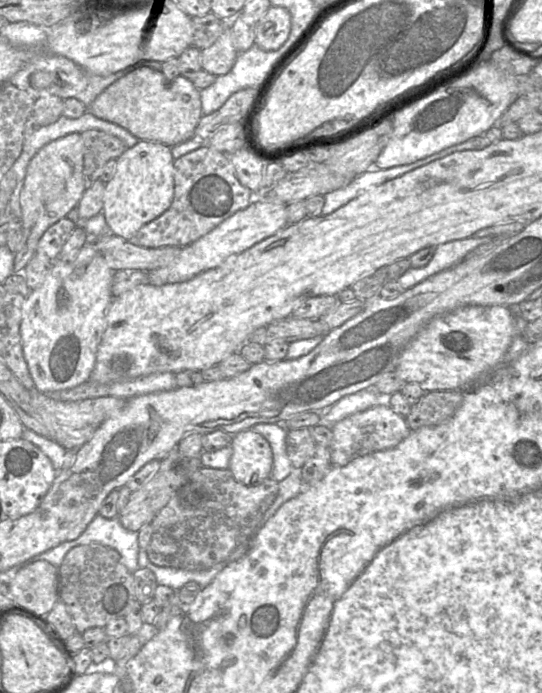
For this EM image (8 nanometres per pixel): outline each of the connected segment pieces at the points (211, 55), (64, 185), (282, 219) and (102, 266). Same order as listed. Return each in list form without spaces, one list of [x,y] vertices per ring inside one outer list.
[[[228,27],[213,46],[201,51],[203,70],[215,76],[229,73],[239,56]]]
[[[71,133],[43,146],[27,166],[20,193],[23,248],[14,259],[15,272],[22,272],[34,257],[39,240],[45,231],[67,217],[80,201],[84,191],[83,140],[81,133]]]
[[[255,198],[247,208],[236,212],[206,235],[181,248],[180,254],[169,265],[149,271],[148,284],[162,286],[188,281],[202,272],[220,266],[229,257],[250,249],[287,224],[286,204]]]
[[[91,239],[74,261],[55,260],[44,283],[26,296],[20,334],[23,356],[39,392],[69,389],[89,380],[107,326],[115,272]]]

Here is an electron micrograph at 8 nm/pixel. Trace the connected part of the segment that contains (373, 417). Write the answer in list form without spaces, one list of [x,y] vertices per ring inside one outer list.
[[[376,405],[349,415],[331,426],[333,438],[329,446],[333,466],[345,466],[356,458],[396,447],[411,432],[405,418],[386,405]]]

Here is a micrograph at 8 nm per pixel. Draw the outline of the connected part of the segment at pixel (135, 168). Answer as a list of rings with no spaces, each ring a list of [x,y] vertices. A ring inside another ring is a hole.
[[[140,140],[133,147],[126,148],[123,154],[116,159],[114,175],[105,185],[101,212],[111,234],[128,241],[144,225],[161,216],[170,207],[174,197],[174,161],[171,147],[149,140]]]

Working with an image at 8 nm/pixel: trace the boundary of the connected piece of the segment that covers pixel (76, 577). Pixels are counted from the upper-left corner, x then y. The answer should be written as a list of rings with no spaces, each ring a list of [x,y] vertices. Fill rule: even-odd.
[[[90,543],[73,547],[58,567],[58,575],[59,600],[66,605],[80,634],[89,628],[104,628],[111,620],[138,611],[141,605],[132,572],[124,565],[119,552],[108,546]]]

